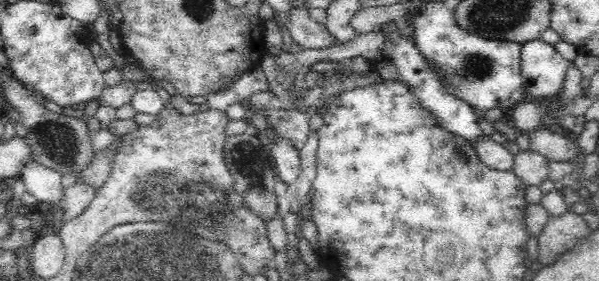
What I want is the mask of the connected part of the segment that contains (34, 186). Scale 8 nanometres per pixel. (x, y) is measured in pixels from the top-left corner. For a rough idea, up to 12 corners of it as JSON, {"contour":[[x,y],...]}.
{"contour":[[31,160],[18,179],[37,205],[63,208],[58,171]]}

